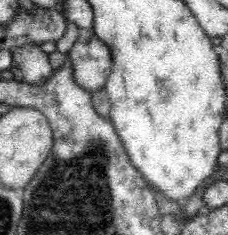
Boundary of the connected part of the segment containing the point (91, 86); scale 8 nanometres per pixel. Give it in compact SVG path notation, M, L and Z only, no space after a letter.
M93 29L81 31L67 56L72 64L74 80L86 92L99 92L112 72L112 52L95 37Z

